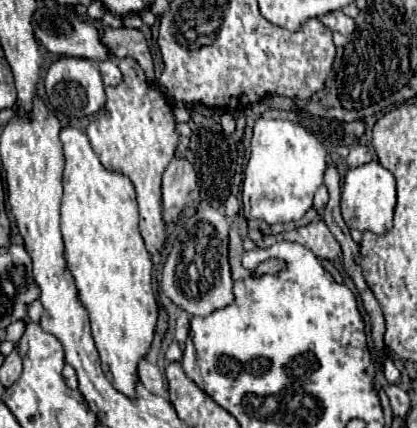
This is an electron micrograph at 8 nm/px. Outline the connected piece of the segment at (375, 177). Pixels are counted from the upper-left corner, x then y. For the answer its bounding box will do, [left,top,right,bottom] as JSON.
[340,162,396,234]

